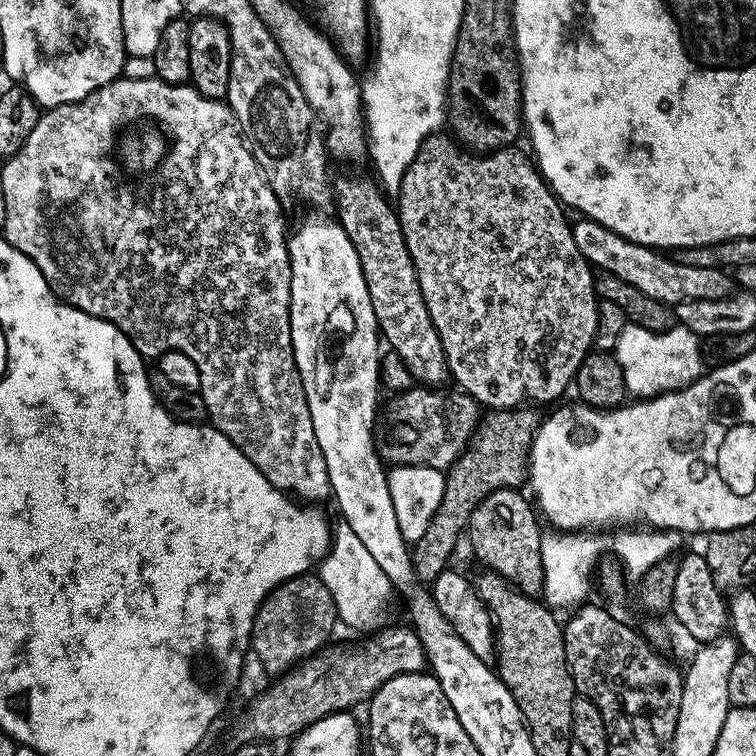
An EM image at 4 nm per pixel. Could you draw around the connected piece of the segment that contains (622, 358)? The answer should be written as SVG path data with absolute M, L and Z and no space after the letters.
M628 322L621 331L614 353L622 366L628 391L636 398L651 398L689 388L706 368L701 337L695 336L689 328L679 326L668 332L651 332Z

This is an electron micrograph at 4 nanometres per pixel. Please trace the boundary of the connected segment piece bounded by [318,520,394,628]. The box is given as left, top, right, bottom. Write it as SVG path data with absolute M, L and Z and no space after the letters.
M337 521L332 530L327 555L318 566L320 580L330 590L335 604L337 619L352 628L370 627L383 612L390 596L394 594L392 583L378 565L366 546L358 539L350 524Z

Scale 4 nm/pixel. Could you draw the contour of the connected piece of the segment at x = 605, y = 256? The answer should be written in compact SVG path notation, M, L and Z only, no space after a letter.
M580 218L577 221L572 224L574 242L578 242L578 250L582 250L582 254L593 269L614 274L622 278L622 282L630 282L630 286L642 290L642 294L650 298L675 306L684 300L726 298L734 291L733 277L723 268L679 264L671 255L630 242L606 230L606 226L598 222L587 218Z

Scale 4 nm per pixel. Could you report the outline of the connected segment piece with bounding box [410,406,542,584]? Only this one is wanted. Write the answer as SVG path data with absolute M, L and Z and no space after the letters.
M521 406L513 409L497 409L487 413L476 430L467 451L452 464L447 471L444 480L444 492L442 502L438 510L431 519L431 524L427 526L422 538L411 547L412 566L415 576L423 584L431 584L436 580L438 574L447 569L447 564L458 544L458 540L463 537L467 529L470 514L484 501L494 490L504 488L521 487L528 477L528 458L530 456L530 446L541 422L539 412L530 406Z

